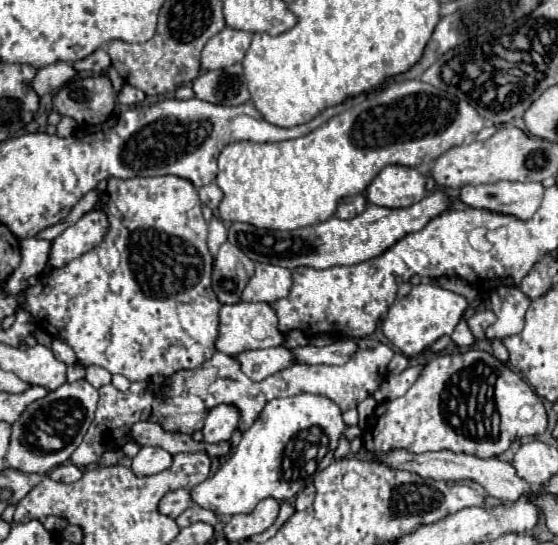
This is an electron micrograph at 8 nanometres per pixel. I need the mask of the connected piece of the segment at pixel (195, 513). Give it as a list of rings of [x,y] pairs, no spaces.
[[[192,504],[186,512],[182,512],[182,516],[176,518],[176,524],[182,528],[182,526],[188,526],[188,524],[194,524],[194,522],[206,522],[210,526],[216,526],[220,522],[220,516],[214,514],[212,510],[206,510],[198,504]]]

